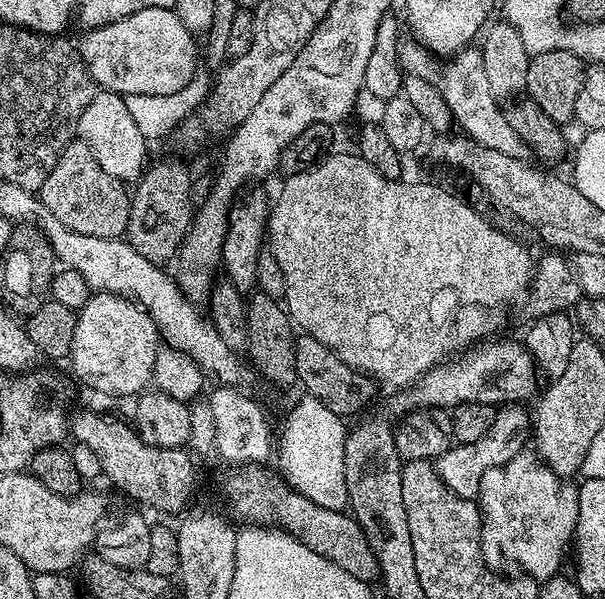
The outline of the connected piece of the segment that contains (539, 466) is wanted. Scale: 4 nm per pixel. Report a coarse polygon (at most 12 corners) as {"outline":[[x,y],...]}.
{"outline":[[533,452],[483,472],[485,565],[562,568],[579,496]]}

